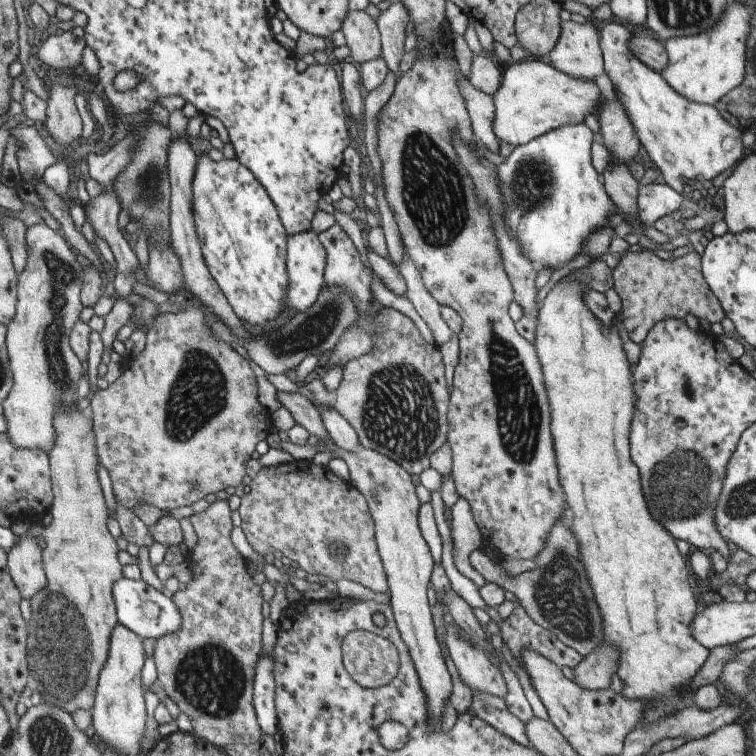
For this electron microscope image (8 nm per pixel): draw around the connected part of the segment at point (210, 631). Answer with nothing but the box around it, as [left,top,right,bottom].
[153,499,263,748]

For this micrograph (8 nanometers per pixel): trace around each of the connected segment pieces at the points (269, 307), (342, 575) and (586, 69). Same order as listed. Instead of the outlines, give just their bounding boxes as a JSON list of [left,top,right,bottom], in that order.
[[192,154,290,326],[238,460,389,594],[547,21,604,80]]

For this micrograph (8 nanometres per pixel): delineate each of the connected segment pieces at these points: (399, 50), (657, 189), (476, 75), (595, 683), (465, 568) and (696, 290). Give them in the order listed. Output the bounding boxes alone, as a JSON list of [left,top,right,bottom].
[[377,1,410,79],[638,184,686,226],[467,54,502,96],[573,645,620,690],[451,497,486,587],[613,251,727,342]]

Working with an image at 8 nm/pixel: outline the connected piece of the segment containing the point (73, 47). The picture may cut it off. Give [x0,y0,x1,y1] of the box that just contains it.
[38,32,87,70]

